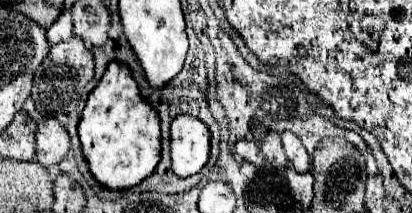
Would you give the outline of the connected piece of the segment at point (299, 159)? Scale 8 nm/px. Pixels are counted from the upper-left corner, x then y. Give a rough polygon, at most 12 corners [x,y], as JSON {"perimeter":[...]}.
{"perimeter":[[283,132],[283,148],[297,172],[311,170],[311,156],[293,132]]}

